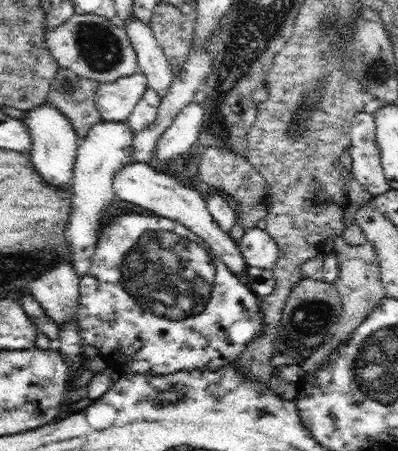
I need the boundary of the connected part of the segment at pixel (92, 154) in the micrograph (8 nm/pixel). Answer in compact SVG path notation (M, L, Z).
M100 121L88 129L88 135L80 139L77 149L72 178L72 213L70 221L64 227L66 241L72 251L72 266L80 278L89 273L92 257L97 247L99 233L103 226L104 209L113 203L116 195L113 179L125 165L133 164L133 131L127 121Z

